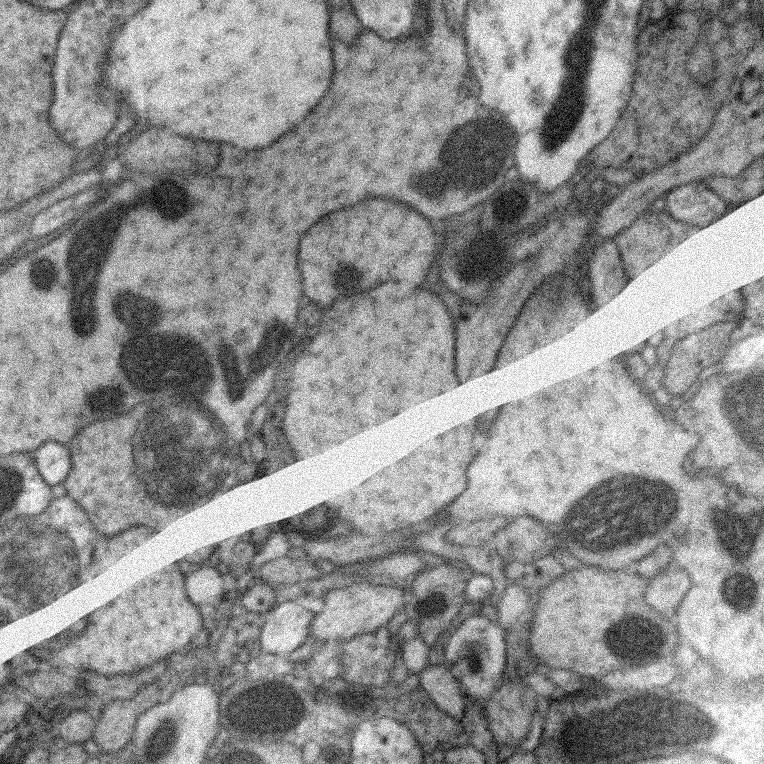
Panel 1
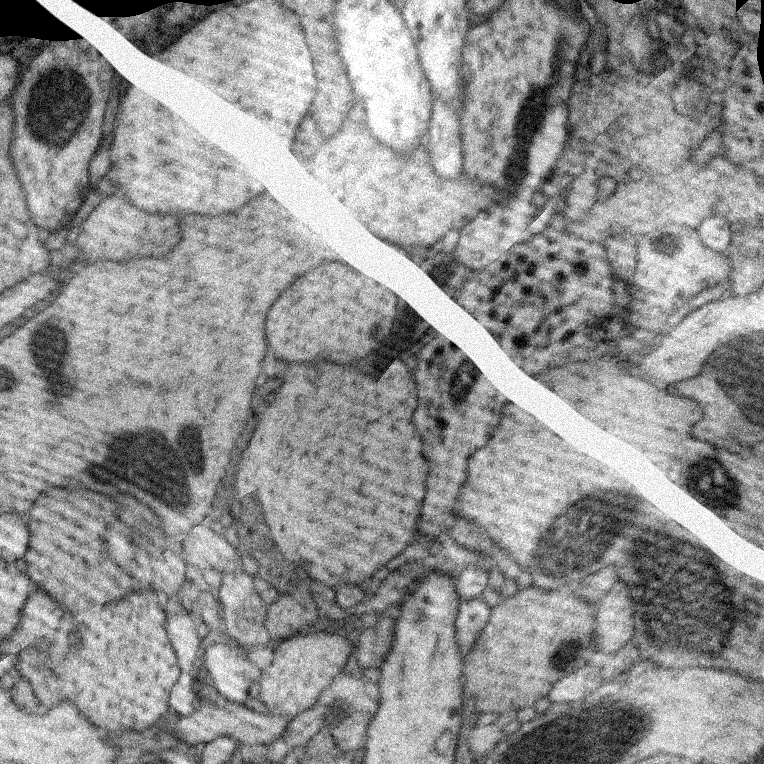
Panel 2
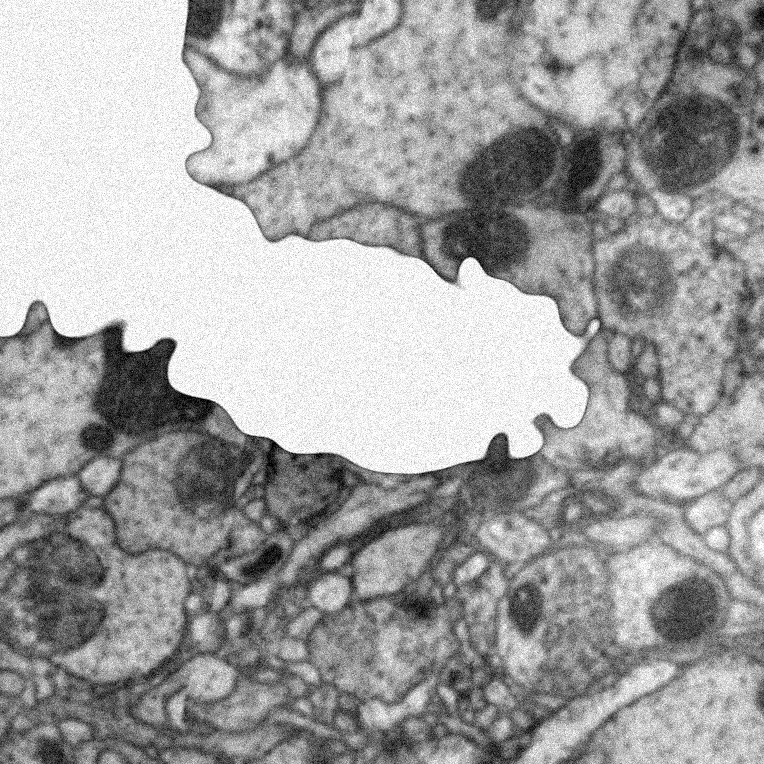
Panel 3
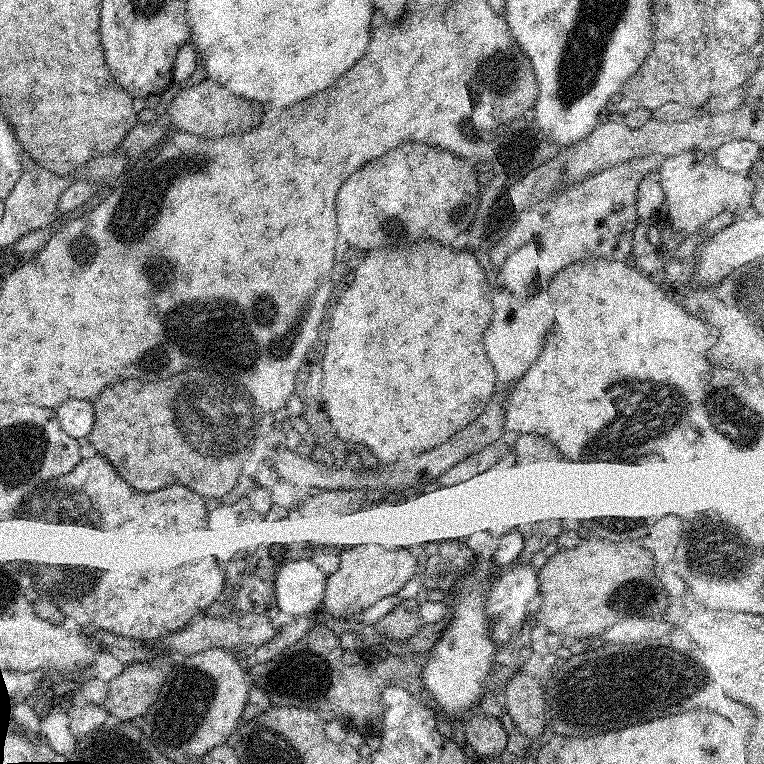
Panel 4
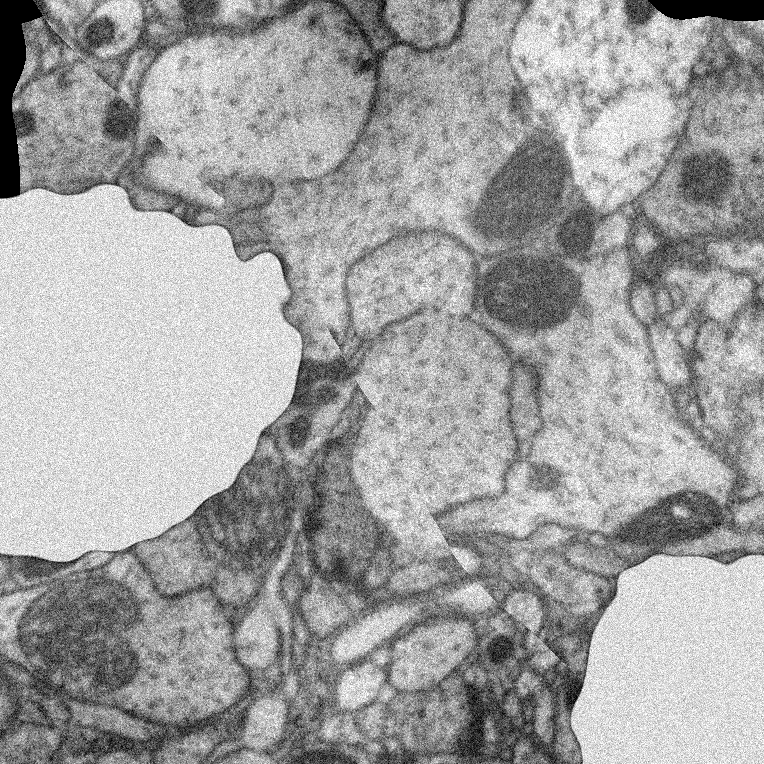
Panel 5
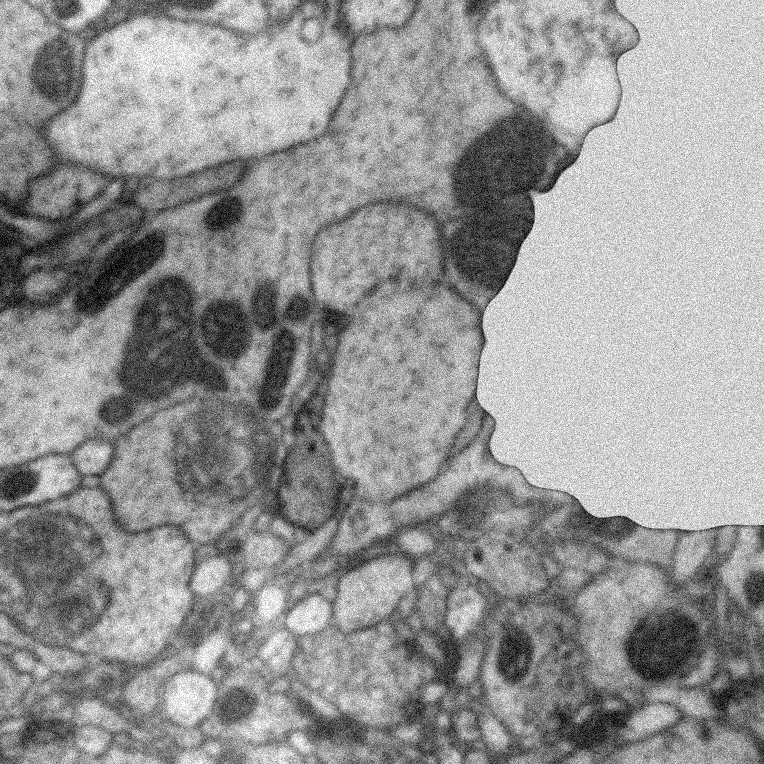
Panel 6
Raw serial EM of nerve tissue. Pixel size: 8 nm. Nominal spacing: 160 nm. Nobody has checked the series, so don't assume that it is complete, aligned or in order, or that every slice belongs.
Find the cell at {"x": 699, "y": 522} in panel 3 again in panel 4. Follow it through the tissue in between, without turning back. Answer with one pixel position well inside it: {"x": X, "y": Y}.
{"x": 662, "y": 540}

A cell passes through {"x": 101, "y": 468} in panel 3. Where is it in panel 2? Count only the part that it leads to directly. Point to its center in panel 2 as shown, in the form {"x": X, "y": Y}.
{"x": 9, "y": 537}

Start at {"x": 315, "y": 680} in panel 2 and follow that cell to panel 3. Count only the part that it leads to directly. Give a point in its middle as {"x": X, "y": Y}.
{"x": 384, "y": 568}

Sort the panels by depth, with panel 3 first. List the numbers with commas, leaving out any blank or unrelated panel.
3, 6, 5, 1, 4, 2

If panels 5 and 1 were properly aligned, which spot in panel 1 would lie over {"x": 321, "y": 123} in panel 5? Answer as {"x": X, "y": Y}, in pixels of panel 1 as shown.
{"x": 276, "y": 96}

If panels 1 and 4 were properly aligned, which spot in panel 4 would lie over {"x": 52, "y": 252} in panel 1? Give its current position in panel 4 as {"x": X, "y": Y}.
{"x": 97, "y": 224}

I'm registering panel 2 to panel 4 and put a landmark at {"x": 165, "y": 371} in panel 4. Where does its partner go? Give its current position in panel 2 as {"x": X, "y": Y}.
{"x": 98, "y": 479}

